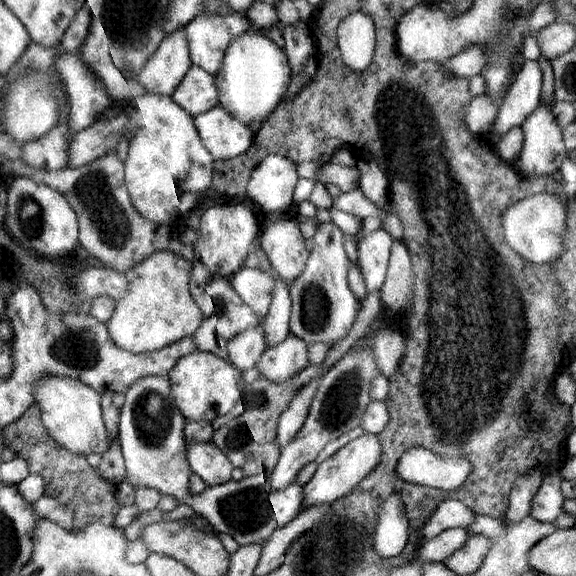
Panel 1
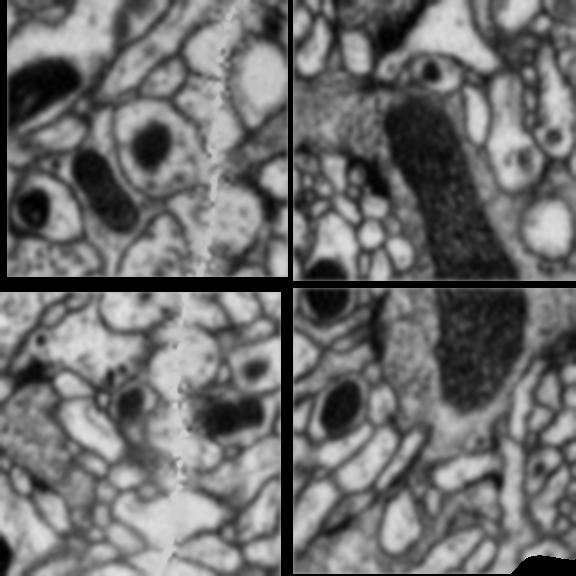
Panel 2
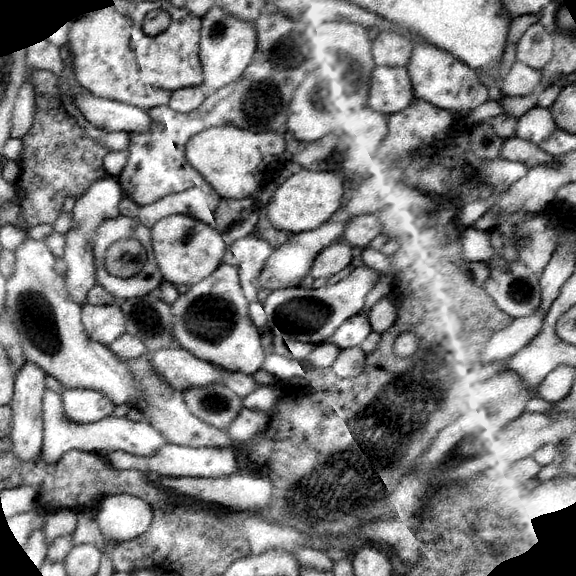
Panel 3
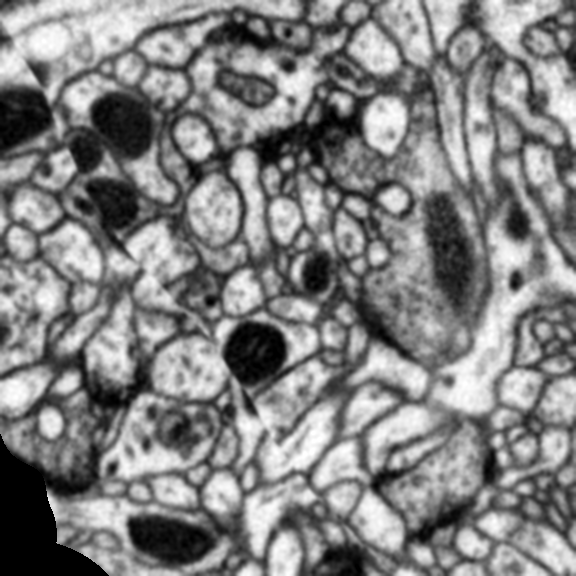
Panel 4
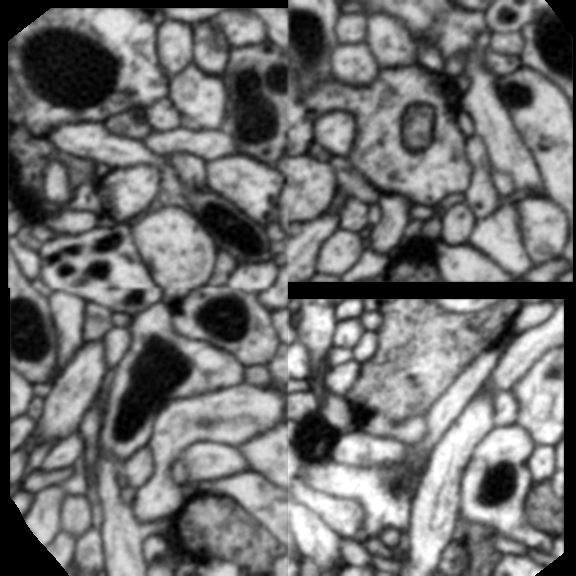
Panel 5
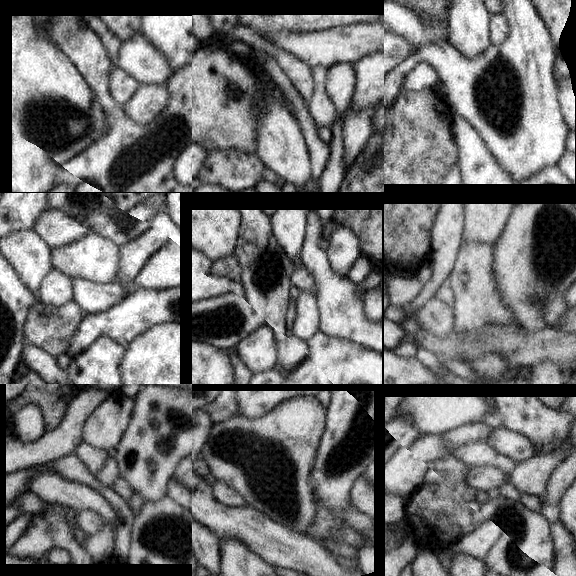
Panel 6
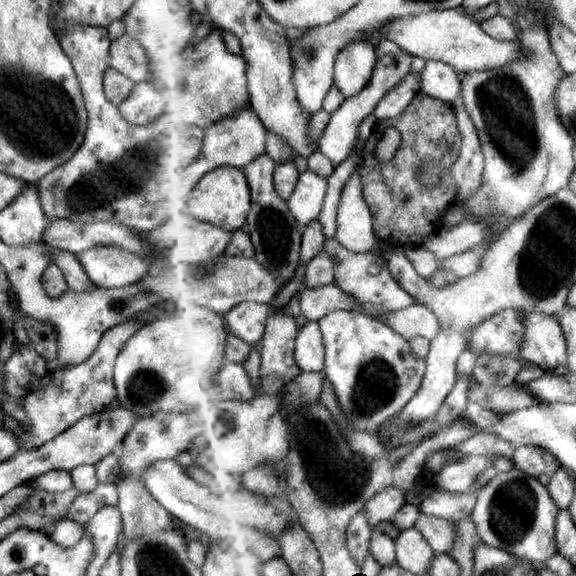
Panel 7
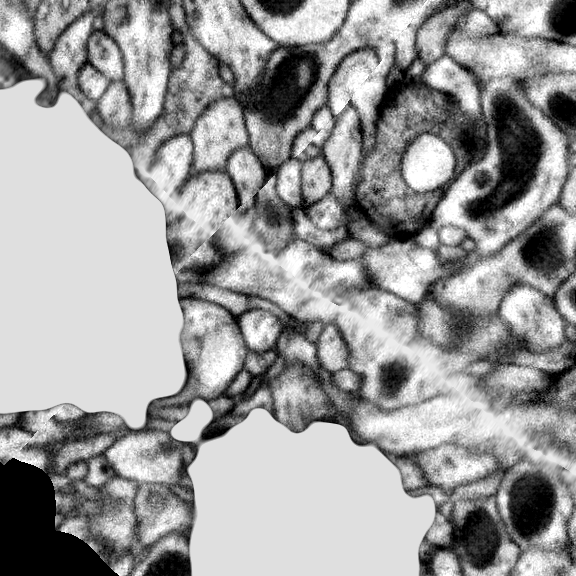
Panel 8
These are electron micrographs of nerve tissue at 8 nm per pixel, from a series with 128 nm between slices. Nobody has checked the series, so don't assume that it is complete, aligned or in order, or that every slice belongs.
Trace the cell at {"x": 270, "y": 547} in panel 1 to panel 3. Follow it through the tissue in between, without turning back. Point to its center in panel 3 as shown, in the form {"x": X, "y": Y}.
{"x": 112, "y": 433}

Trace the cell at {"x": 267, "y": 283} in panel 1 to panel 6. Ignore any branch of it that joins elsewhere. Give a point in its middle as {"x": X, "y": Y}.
{"x": 257, "y": 350}

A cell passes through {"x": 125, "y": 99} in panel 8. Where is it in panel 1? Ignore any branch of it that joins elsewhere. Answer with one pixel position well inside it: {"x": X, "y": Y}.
{"x": 197, "y": 94}

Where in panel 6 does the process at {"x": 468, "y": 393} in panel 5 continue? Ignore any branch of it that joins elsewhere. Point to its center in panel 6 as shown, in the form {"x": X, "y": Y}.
{"x": 476, "y": 302}

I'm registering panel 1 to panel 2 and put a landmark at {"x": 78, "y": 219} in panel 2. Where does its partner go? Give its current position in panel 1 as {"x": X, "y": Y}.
{"x": 78, "y": 238}

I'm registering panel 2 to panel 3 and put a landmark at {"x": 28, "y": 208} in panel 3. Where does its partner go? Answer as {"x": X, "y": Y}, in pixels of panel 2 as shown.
{"x": 64, "y": 486}

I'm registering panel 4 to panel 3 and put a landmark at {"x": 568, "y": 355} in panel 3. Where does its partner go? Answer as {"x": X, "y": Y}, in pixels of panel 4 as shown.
{"x": 492, "y": 62}

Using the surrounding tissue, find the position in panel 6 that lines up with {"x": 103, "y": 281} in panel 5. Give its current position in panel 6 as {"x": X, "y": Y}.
{"x": 176, "y": 428}

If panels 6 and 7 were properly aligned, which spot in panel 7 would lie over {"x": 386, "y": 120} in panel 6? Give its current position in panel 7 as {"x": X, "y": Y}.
{"x": 396, "y": 128}

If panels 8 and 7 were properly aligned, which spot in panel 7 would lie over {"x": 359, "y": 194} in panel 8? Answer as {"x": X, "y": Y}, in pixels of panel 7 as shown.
{"x": 355, "y": 198}

